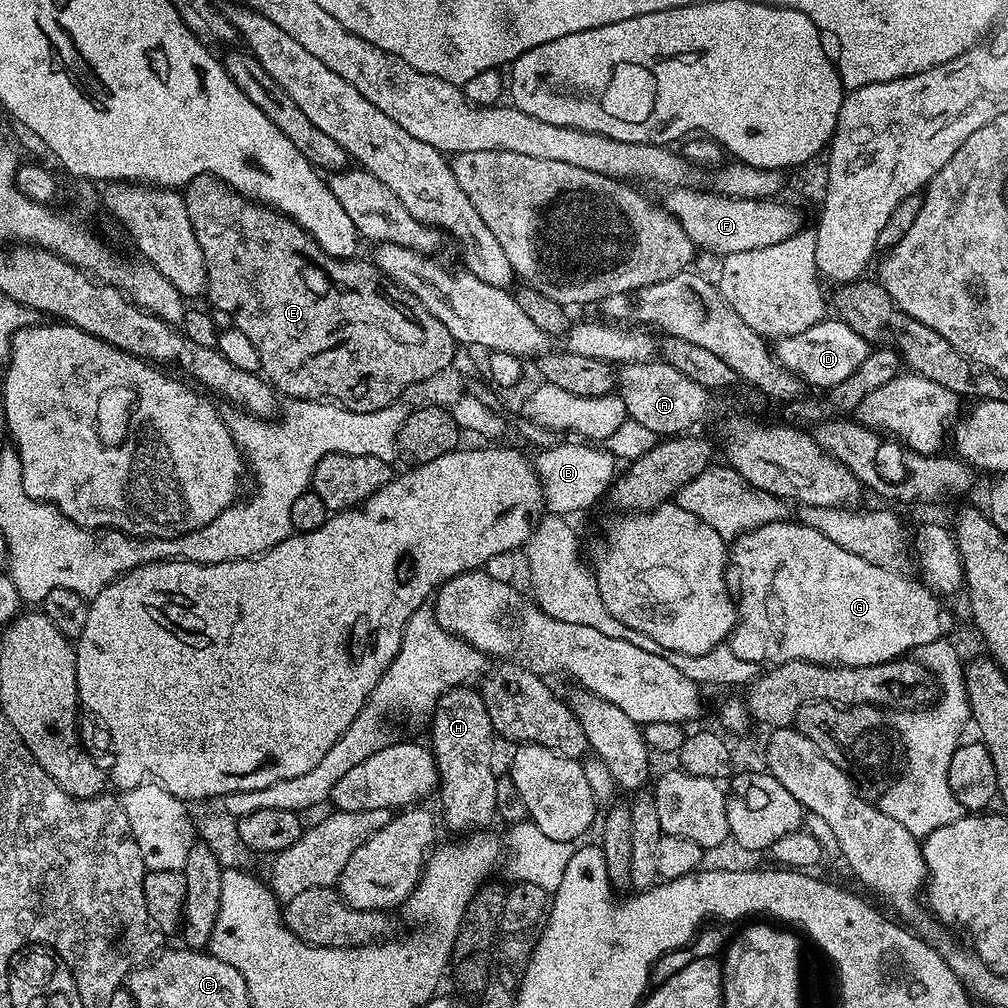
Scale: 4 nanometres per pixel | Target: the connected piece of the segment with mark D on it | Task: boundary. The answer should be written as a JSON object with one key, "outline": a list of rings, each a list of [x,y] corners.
{"outline":[[[825,318],[802,334],[785,336],[774,344],[774,355],[782,367],[799,376],[805,385],[813,384],[820,390],[832,389],[858,370],[869,354],[870,345],[846,321],[839,318]]]}

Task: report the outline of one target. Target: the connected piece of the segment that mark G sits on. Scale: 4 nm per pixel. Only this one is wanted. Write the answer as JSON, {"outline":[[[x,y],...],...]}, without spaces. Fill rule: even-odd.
{"outline":[[[792,518],[775,520],[766,526],[758,526],[749,532],[741,532],[735,540],[731,541],[730,576],[734,581],[735,591],[738,593],[738,619],[732,630],[730,645],[739,658],[744,658],[759,666],[775,666],[791,660],[805,660],[815,664],[841,664],[857,668],[858,666],[870,666],[871,664],[881,664],[887,660],[895,660],[911,653],[908,652],[911,648],[912,651],[918,650],[930,642],[943,640],[949,635],[947,632],[952,628],[952,616],[944,609],[944,604],[940,601],[943,599],[927,584],[919,579],[916,581],[911,580],[908,576],[903,576],[896,568],[883,568],[877,564],[866,562],[866,558],[862,558],[858,554],[850,554],[850,550],[838,546],[838,542],[830,542],[830,538],[826,538],[826,534],[822,534],[817,528],[812,528],[803,522],[795,524],[794,520]]]}

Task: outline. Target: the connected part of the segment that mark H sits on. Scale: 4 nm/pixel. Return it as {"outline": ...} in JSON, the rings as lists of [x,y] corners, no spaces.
{"outline":[[[472,686],[450,688],[431,713],[432,741],[430,747],[440,771],[438,797],[444,807],[444,820],[452,832],[471,834],[489,827],[492,815],[498,810],[498,772],[492,769],[492,740],[494,733],[486,702]]]}

